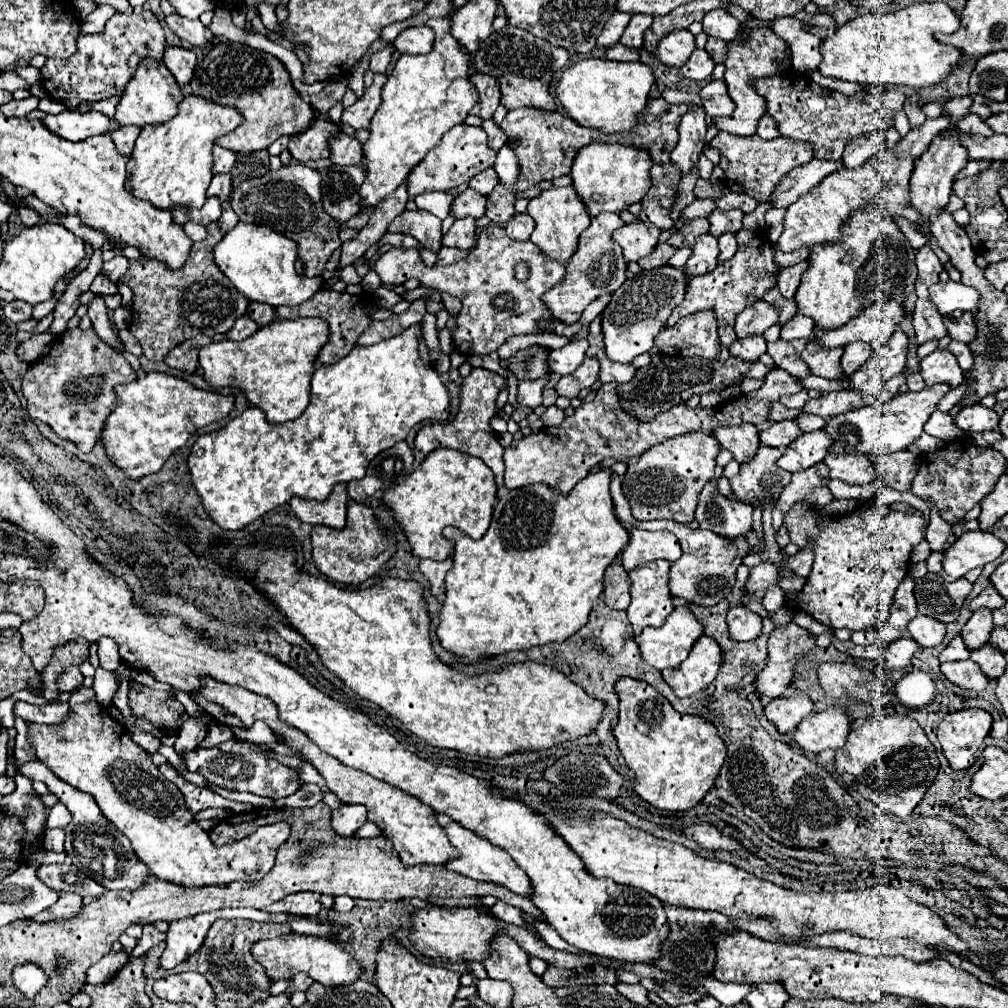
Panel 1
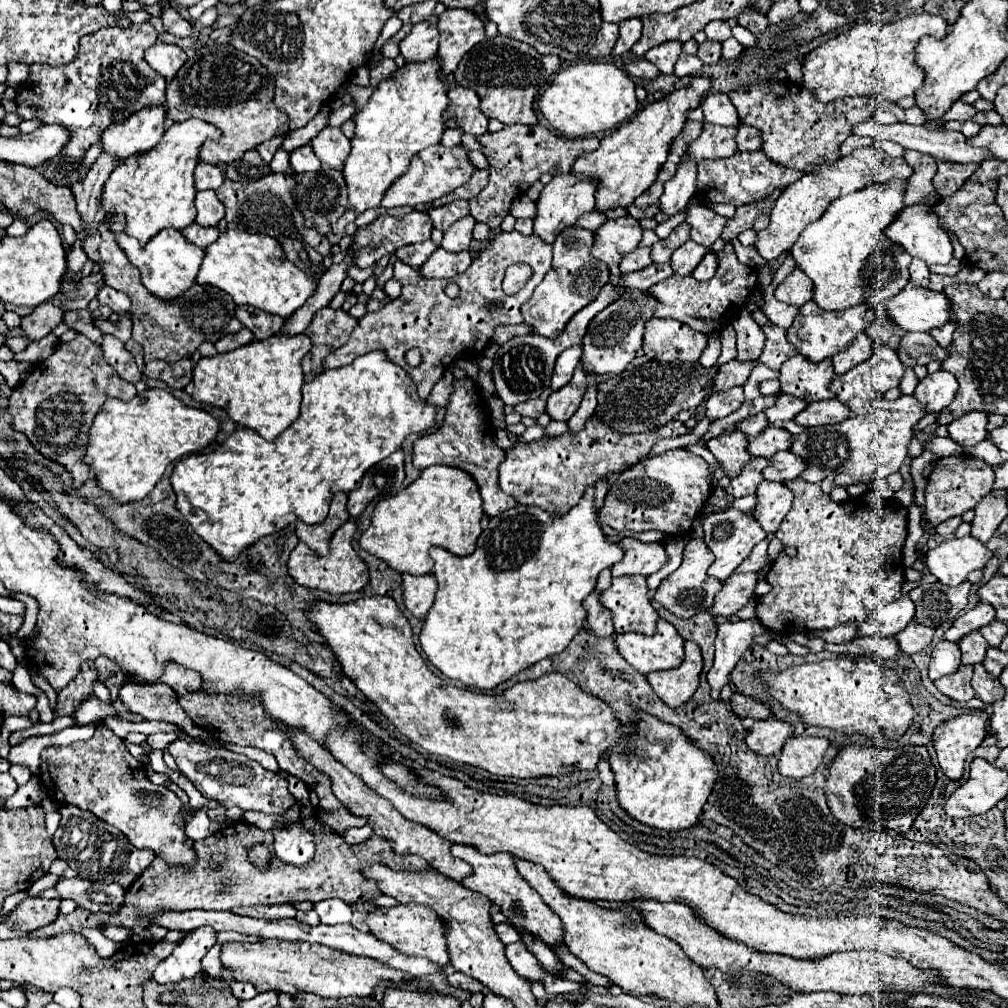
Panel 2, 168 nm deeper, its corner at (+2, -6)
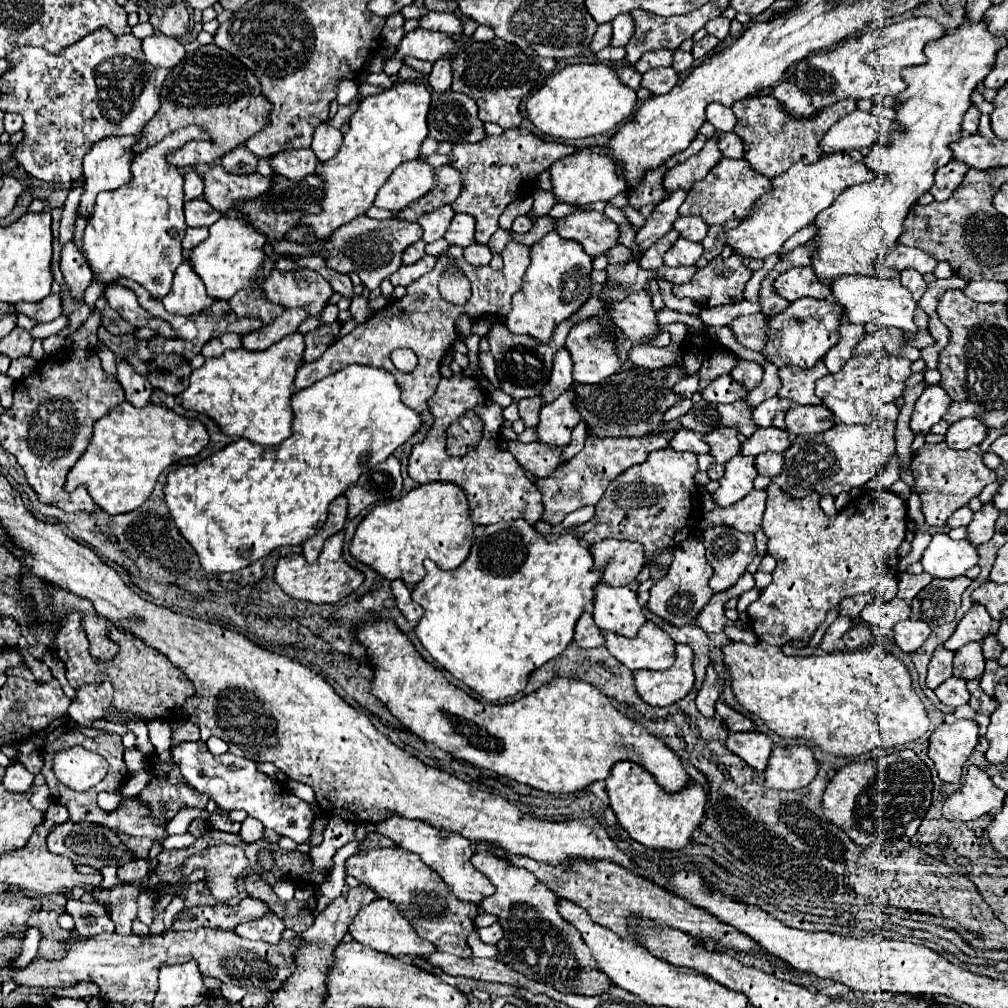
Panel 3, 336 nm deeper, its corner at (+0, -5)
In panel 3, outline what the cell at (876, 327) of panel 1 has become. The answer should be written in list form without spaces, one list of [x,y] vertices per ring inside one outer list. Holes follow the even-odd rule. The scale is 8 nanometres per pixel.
[[[800,298],[788,304],[782,312],[768,318],[768,340],[762,356],[766,362],[772,362],[774,366],[800,366],[800,368],[812,368],[826,350],[836,346],[838,342],[838,326],[842,322],[836,322],[836,314],[832,314],[832,302],[828,300],[814,300],[814,298]]]

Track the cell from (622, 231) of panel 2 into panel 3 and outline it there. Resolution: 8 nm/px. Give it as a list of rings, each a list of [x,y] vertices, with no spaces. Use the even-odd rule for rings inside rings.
[[[572,212],[556,220],[554,232],[566,240],[580,242],[588,256],[600,256],[618,242],[618,224],[602,212]]]

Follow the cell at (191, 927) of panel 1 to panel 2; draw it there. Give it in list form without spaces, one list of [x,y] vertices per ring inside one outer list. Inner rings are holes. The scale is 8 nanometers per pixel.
[[[200,927],[186,933],[170,957],[158,963],[154,971],[154,979],[158,983],[178,983],[186,977],[194,977],[202,971],[200,959],[214,945],[216,933],[212,927]]]

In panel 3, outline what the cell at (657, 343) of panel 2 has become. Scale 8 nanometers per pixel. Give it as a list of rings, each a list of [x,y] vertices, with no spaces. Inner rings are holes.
[[[646,290],[634,292],[620,302],[606,304],[606,314],[636,344],[650,344],[660,326]]]

